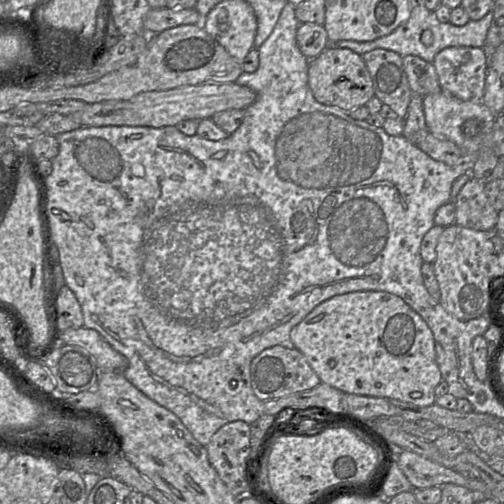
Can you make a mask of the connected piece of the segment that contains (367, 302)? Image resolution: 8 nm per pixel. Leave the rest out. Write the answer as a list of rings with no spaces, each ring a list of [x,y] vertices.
[[[354,291],[336,295],[317,305],[290,332],[290,338],[296,349],[307,359],[308,363],[318,375],[322,383],[328,384],[343,393],[397,399],[412,403],[419,407],[430,406],[435,403],[435,389],[442,381],[442,375],[436,360],[435,340],[433,333],[424,319],[415,312],[402,298],[385,291]]]

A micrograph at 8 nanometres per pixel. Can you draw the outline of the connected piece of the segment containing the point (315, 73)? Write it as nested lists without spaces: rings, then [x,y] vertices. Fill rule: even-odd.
[[[327,47],[318,57],[309,60],[308,85],[318,102],[339,107],[343,111],[364,106],[374,96],[373,81],[362,56],[347,48]]]

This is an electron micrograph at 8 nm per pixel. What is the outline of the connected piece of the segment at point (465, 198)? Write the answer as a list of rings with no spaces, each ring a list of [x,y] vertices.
[[[472,177],[460,190],[455,200],[456,219],[459,226],[486,231],[495,228],[498,212],[490,203],[485,184]]]

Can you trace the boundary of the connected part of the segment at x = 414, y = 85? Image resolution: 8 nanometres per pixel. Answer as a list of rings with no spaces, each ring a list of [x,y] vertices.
[[[407,55],[402,58],[409,86],[413,93],[426,96],[442,91],[433,63],[414,55]]]

